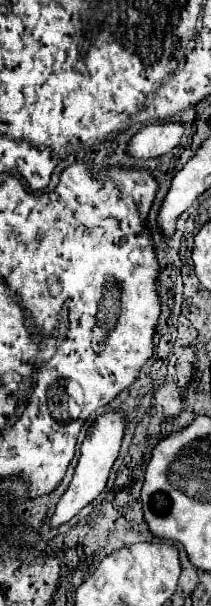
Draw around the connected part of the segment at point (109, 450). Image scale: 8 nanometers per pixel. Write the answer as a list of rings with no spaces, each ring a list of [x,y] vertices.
[[[122,411],[102,413],[90,425],[90,429],[86,433],[86,439],[82,441],[82,447],[80,447],[82,455],[80,455],[80,461],[76,465],[72,483],[68,485],[66,493],[58,501],[56,511],[52,515],[52,527],[68,523],[74,515],[80,513],[82,507],[86,507],[88,503],[92,503],[104,491],[108,475],[110,475],[110,469],[112,469],[112,465],[114,465],[114,461],[118,457],[118,451],[120,451],[120,445],[122,445],[122,439],[124,439],[124,429],[126,429],[126,415]]]

